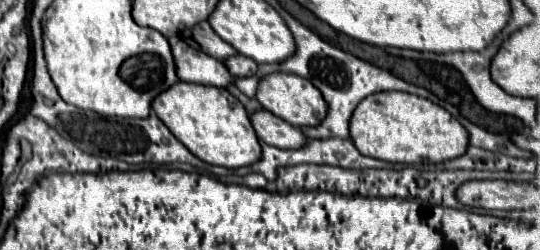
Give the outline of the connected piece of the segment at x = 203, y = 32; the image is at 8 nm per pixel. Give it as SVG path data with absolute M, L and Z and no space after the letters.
M202 21L202 23L194 25L194 27L192 27L192 37L194 37L194 41L200 45L200 49L202 49L206 55L210 55L210 57L214 57L214 59L218 59L218 61L224 61L226 57L230 57L230 55L236 53L234 47L226 45L226 41L222 41L222 39L210 29L208 21Z

